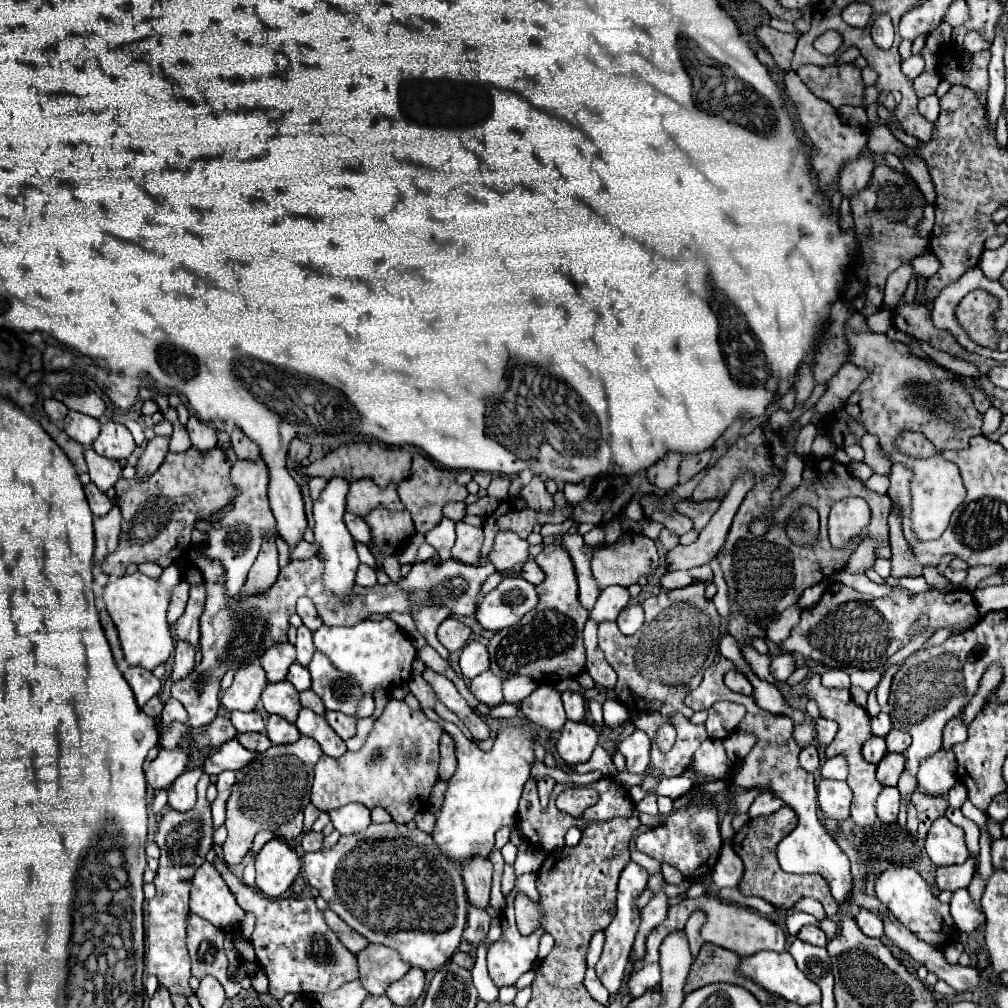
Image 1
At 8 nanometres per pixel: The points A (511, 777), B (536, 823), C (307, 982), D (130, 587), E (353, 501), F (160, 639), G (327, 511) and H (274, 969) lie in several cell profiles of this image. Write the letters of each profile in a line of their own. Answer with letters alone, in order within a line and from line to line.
A
B
C H
D F
E
G

